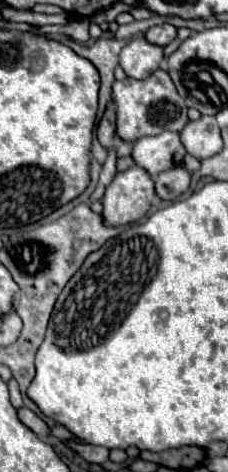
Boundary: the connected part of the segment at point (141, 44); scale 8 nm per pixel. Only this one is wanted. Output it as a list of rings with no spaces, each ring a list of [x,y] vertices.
[[[144,36],[132,38],[120,52],[120,68],[136,80],[148,78],[154,70],[160,68],[162,48],[150,44]]]

